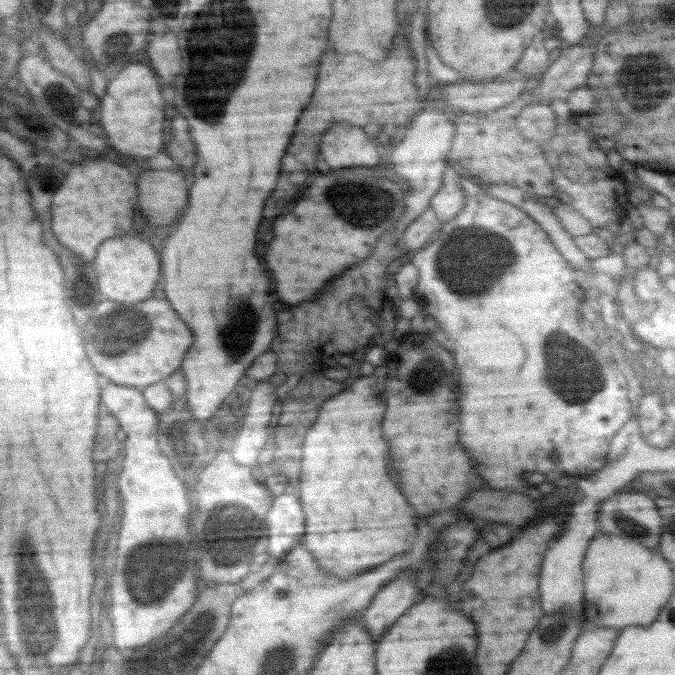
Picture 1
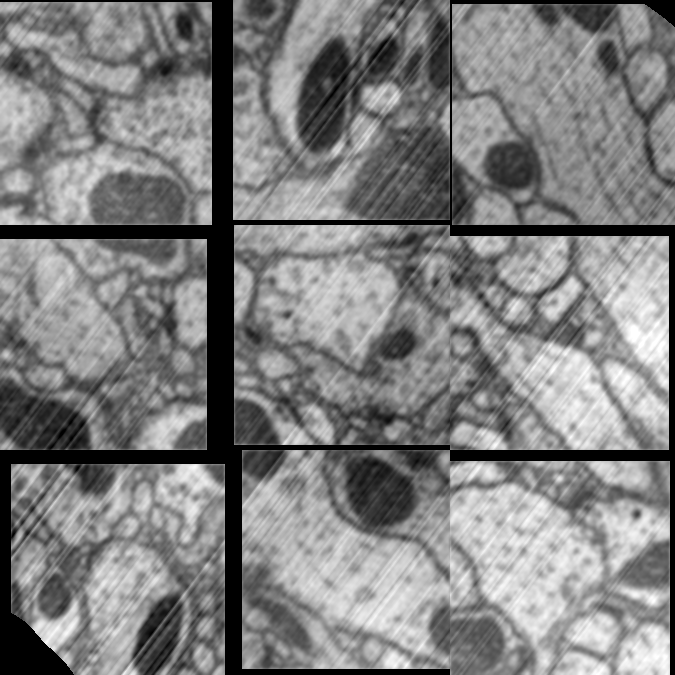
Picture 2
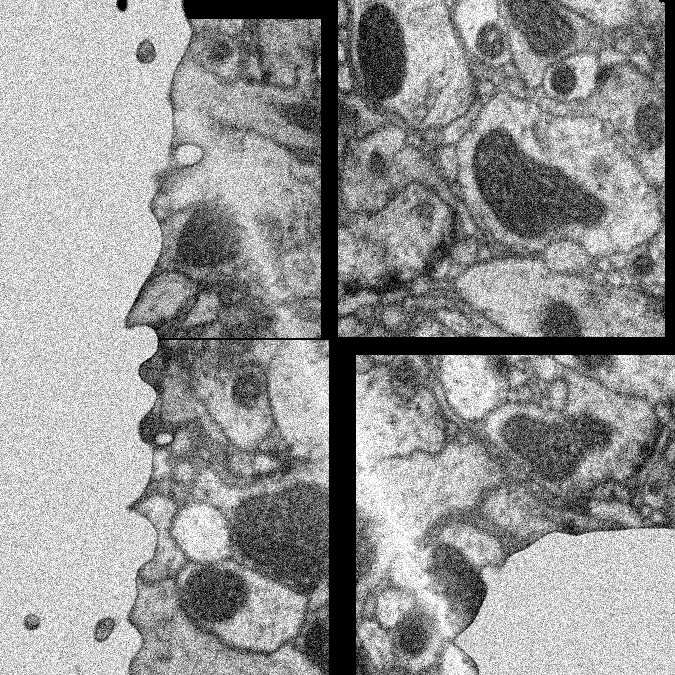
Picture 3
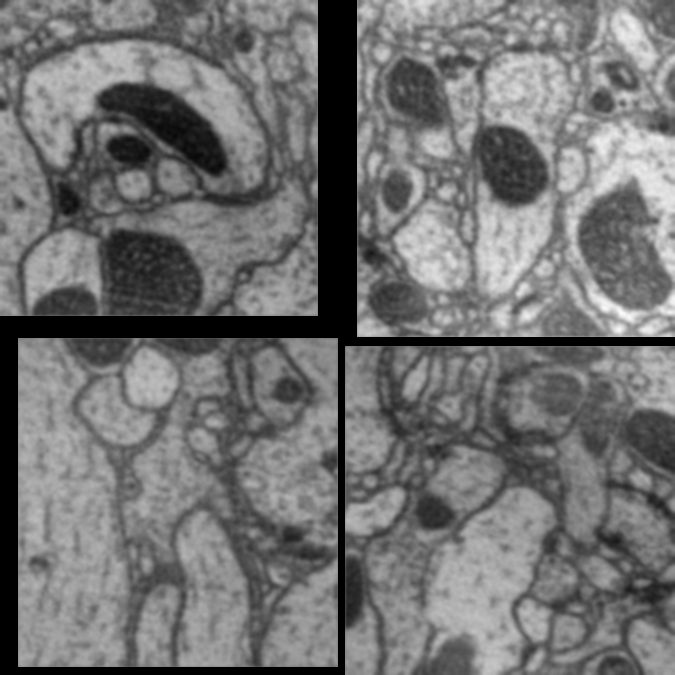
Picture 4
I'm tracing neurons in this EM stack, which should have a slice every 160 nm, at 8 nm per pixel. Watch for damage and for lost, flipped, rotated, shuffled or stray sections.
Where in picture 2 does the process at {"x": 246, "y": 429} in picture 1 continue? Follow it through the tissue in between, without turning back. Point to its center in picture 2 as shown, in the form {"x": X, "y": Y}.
{"x": 418, "y": 357}

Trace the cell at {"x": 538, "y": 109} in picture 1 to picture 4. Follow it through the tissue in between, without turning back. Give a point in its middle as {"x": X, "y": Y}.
{"x": 572, "y": 168}

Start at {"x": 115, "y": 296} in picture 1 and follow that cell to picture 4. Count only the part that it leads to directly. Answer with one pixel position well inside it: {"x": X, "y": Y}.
{"x": 151, "y": 380}

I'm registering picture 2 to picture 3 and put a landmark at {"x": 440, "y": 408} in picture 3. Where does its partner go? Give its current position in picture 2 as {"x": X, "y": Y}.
{"x": 267, "y": 286}

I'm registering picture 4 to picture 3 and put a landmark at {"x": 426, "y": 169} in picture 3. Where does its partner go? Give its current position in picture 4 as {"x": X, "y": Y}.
{"x": 585, "y": 350}

